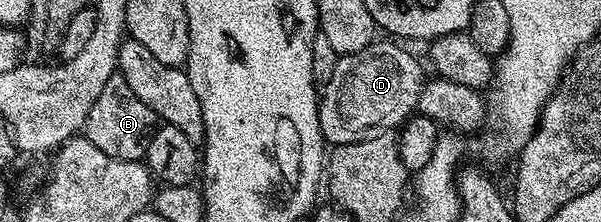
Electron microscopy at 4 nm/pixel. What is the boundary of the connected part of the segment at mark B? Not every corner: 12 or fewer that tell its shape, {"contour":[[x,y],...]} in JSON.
{"contour":[[116,72],[86,118],[104,156],[140,162],[158,114]]}

